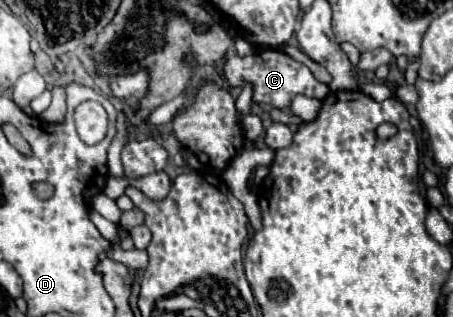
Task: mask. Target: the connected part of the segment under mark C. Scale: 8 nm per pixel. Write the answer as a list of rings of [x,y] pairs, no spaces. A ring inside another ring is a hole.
[[[274,48],[258,50],[252,56],[244,56],[244,58],[240,58],[238,54],[232,54],[228,62],[224,64],[224,76],[232,88],[244,86],[248,82],[254,84],[254,102],[270,104],[274,108],[288,108],[292,98],[298,94],[318,98],[318,100],[322,100],[328,94],[328,86],[318,82],[304,64],[296,62],[288,54],[274,50]]]

